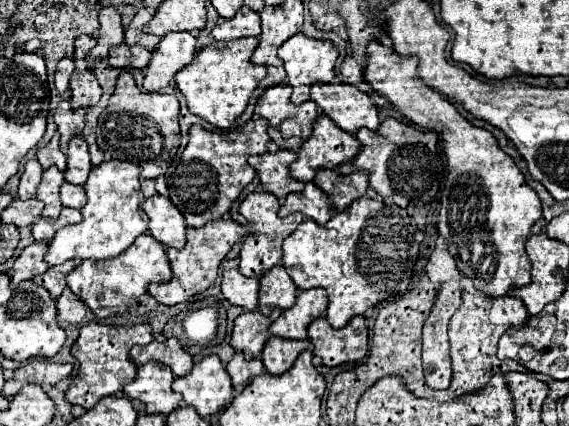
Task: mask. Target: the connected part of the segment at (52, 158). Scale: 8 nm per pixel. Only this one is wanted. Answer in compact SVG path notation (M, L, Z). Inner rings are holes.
M50 141L46 147L38 149L38 151L36 151L36 159L38 159L38 163L40 163L44 169L48 169L50 165L56 165L60 171L66 169L66 155L60 151L58 141Z

